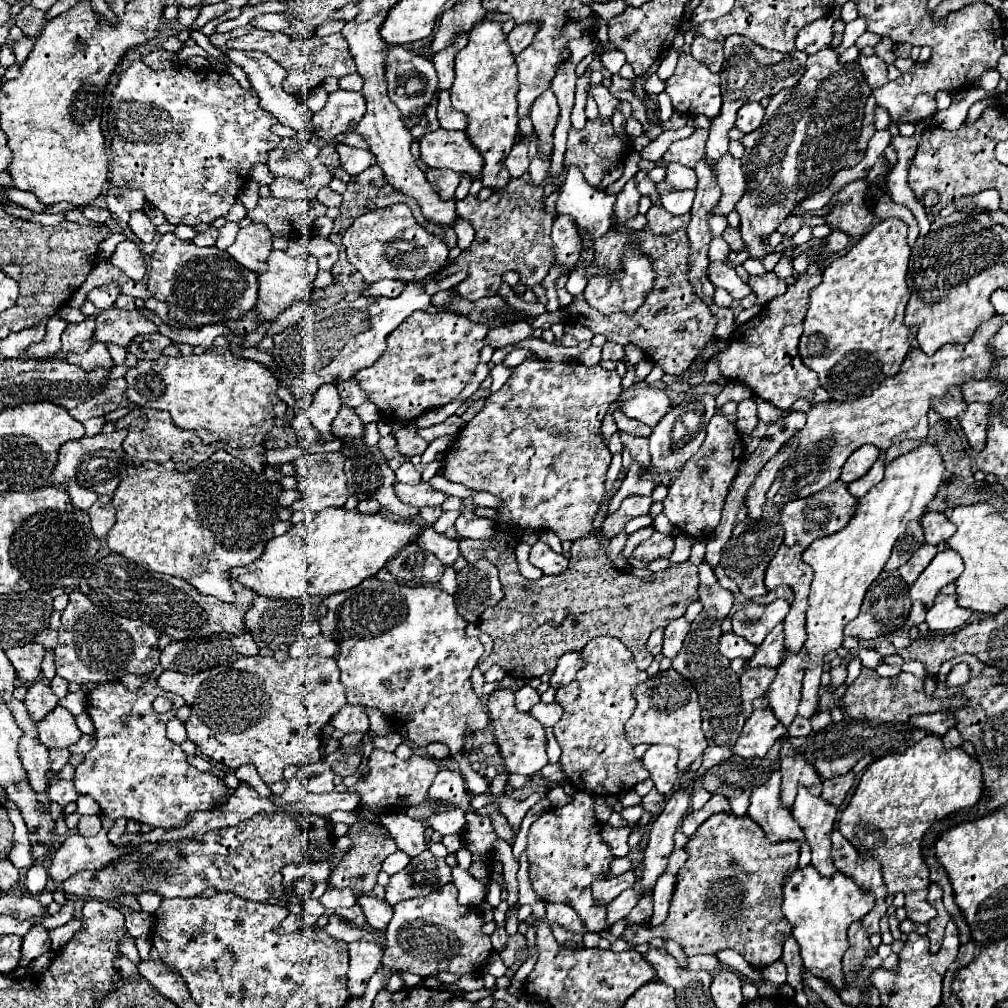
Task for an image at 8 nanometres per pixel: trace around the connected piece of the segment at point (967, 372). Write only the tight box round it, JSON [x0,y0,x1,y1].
[769,315,1005,505]

